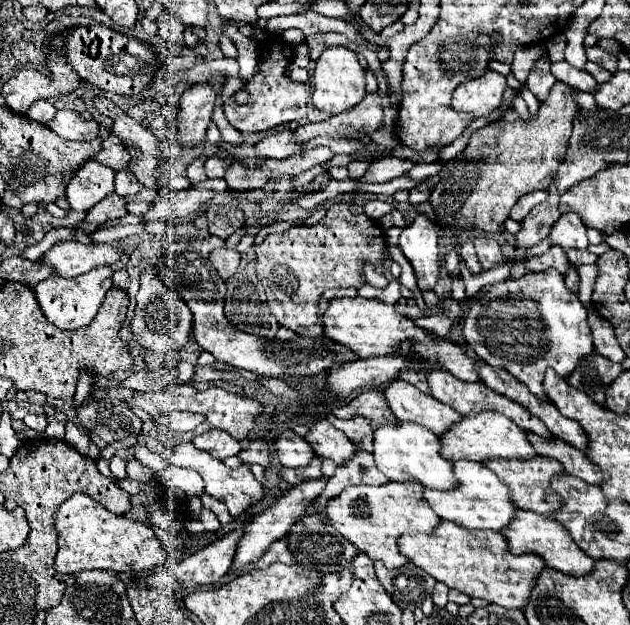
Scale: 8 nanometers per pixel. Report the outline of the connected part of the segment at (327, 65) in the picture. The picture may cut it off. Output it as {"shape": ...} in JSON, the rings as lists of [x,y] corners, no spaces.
{"shape":[[[344,45],[324,47],[322,55],[316,59],[312,103],[318,109],[324,109],[332,115],[338,115],[338,113],[354,107],[356,103],[360,103],[364,95],[366,95],[366,91],[364,91],[364,67],[358,61],[358,53],[350,47],[344,47]]]}

